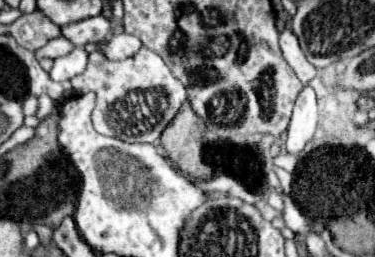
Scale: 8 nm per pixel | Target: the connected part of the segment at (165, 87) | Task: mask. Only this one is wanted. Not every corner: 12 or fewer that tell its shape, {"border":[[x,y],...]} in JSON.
{"border":[[147,47],[109,61],[89,53],[71,79],[97,93],[101,135],[157,143],[187,101]]}

